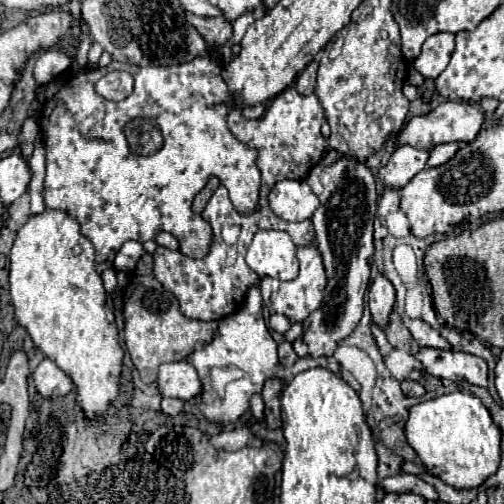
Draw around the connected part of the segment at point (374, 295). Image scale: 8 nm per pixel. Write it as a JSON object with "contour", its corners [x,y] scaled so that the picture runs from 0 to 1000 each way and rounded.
{"contour":[[[748,542],[732,573],[732,613],[740,641],[760,657],[776,641],[772,625],[780,621],[780,605],[784,605],[784,573],[756,542]]]}

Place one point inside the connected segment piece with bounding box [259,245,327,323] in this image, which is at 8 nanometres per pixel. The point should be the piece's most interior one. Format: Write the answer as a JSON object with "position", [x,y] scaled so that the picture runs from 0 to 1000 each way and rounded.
{"position":[573,591]}

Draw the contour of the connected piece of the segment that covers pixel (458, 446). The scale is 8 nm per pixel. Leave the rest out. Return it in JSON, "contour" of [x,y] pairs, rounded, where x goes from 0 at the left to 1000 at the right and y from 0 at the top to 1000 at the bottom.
{"contour":[[[903,776],[815,808],[804,863],[835,919],[875,954],[907,970],[950,966],[990,927],[994,851],[978,839],[954,792],[935,780]]]}

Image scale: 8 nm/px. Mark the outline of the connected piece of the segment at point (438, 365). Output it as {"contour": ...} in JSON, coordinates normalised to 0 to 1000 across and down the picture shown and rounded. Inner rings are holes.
{"contour":[[[831,692],[823,708],[835,716],[839,732],[871,752],[927,756],[935,764],[966,764],[966,720],[954,708],[919,696],[871,696],[871,692]]]}

